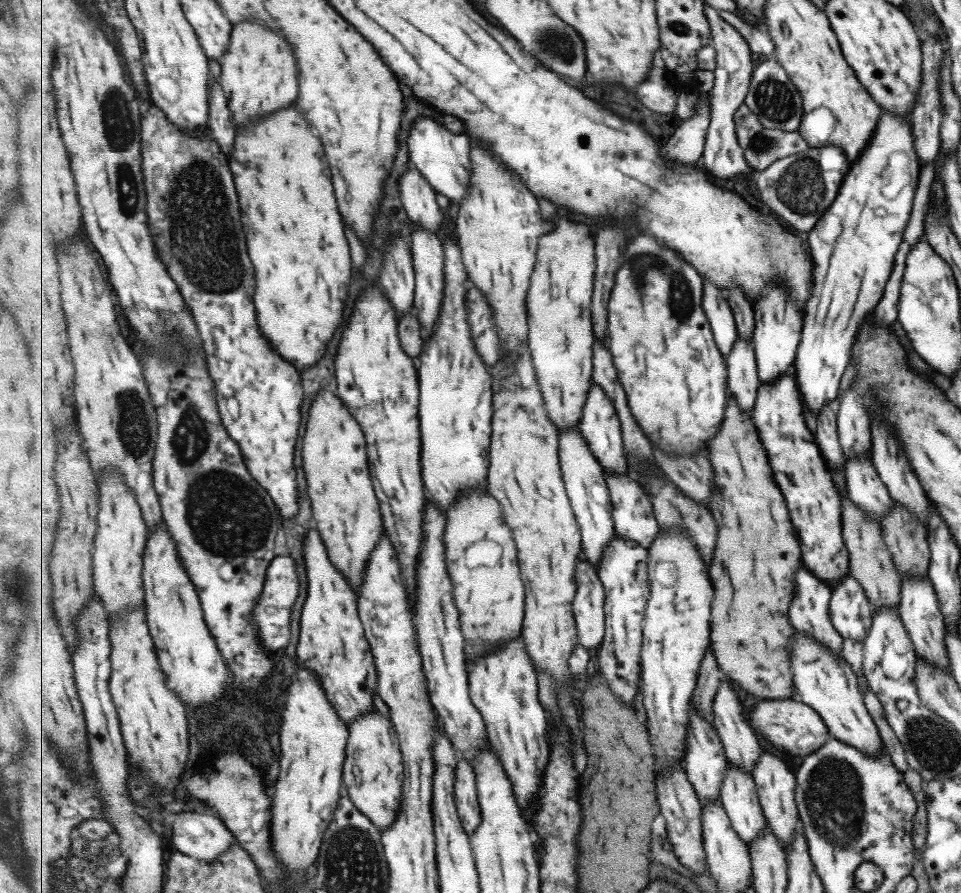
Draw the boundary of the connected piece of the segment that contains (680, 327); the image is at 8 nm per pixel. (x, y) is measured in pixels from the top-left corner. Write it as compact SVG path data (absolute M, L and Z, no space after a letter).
M655 236L635 238L624 260L609 301L607 330L633 417L649 440L671 455L707 451L726 418L730 370L703 308L703 277Z

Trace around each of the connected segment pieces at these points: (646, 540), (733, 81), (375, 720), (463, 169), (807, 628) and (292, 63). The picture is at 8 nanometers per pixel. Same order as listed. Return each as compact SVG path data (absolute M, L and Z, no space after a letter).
M631 474L606 476L614 504L615 528L618 536L651 547L662 529L654 513L649 494Z
M706 5L706 14L713 32L712 46L716 50L716 68L714 86L711 90L712 108L711 124L708 128L706 147L702 156L702 164L706 172L709 172L717 181L731 183L738 175L750 171L745 149L741 147L737 133L735 113L743 103L751 88L753 72L755 72L755 60L749 41L737 31L737 28L729 24L720 14L720 10Z
M374 710L351 723L344 780L354 806L374 821L381 832L393 826L401 812L406 786L406 764L392 719Z
M419 115L409 133L411 163L427 177L437 193L459 204L465 200L471 187L471 145L469 135L451 132L449 127L437 122L431 115Z
M803 564L799 567L795 580L798 581L798 592L791 603L791 624L796 631L815 637L819 643L827 647L827 651L841 657L842 637L830 620L831 586L820 581Z
M259 19L234 25L230 50L223 55L219 63L221 66L219 77L225 91L224 95L229 99L229 109L239 124L249 124L261 116L275 113L275 110L281 110L299 98L299 66L293 46L281 32L271 32L271 28L267 28L267 24L263 24Z

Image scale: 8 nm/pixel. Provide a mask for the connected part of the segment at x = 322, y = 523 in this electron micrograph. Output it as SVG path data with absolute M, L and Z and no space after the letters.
M333 386L319 389L306 426L303 460L315 526L321 531L331 560L359 593L384 528L380 500L371 478L366 433Z

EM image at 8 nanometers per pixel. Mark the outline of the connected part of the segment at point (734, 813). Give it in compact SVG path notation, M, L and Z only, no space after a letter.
M733 763L729 764L721 803L733 828L747 846L751 846L755 839L761 837L768 822L760 804L754 776L749 771Z

